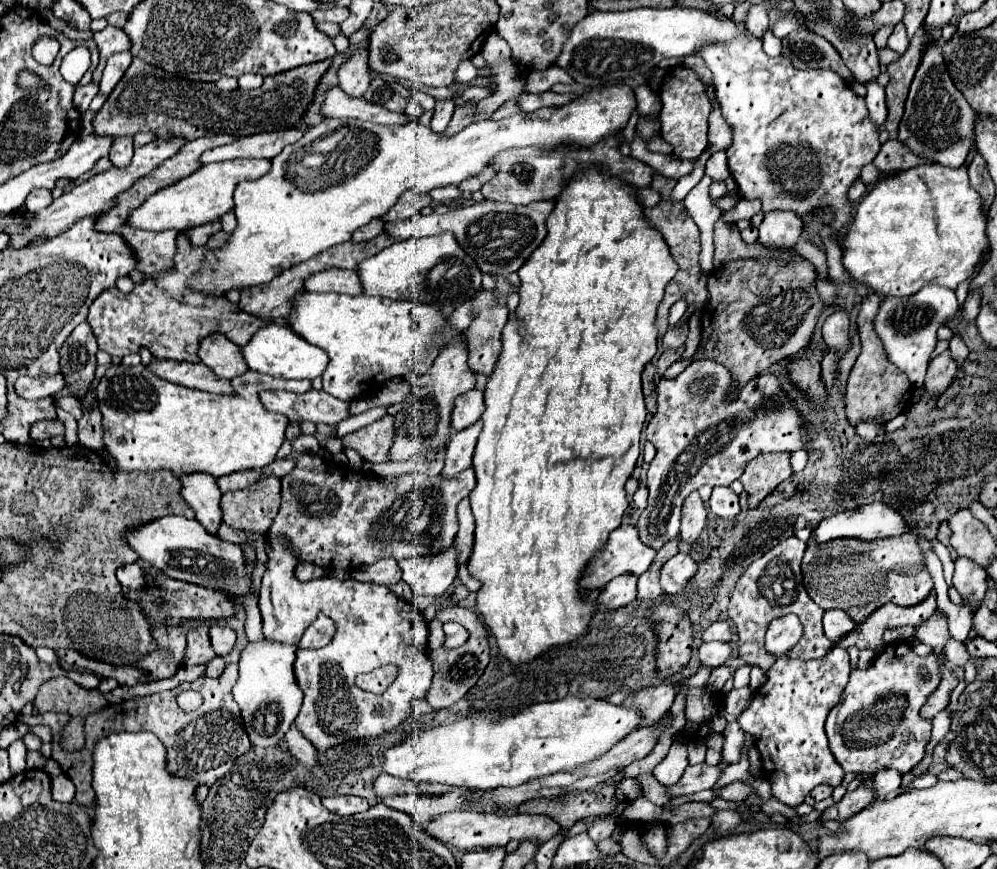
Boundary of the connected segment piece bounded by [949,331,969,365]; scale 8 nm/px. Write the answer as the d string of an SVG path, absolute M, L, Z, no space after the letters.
M953 331L953 339L949 341L949 351L951 351L951 355L953 355L953 357L957 357L955 361L957 361L959 365L961 365L961 363L967 359L969 349L967 349L965 341L959 337L959 333L957 333L957 331Z

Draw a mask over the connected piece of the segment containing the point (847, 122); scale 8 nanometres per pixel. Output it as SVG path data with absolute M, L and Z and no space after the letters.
M745 31L745 35L741 35L741 39L733 39L733 43L709 43L709 47L705 47L705 51L701 51L701 57L705 59L707 67L713 71L713 87L715 87L715 95L721 103L721 113L727 119L727 123L733 127L733 145L727 149L727 159L729 159L729 169L733 179L737 181L739 193L745 199L761 199L763 201L763 209L791 209L795 211L799 217L803 217L809 211L821 209L821 207L831 207L835 213L835 221L829 223L831 227L835 227L837 231L843 229L845 225L849 225L851 221L851 203L847 199L847 191L853 185L855 179L859 179L863 165L871 163L875 159L875 155L881 149L879 143L879 127L869 119L869 111L865 107L863 97L855 95L845 79L841 79L837 73L829 71L829 69L809 69L809 71L801 71L795 69L793 63L789 63L789 59L785 57L769 57L763 47L761 41L753 35L749 35L749 31Z

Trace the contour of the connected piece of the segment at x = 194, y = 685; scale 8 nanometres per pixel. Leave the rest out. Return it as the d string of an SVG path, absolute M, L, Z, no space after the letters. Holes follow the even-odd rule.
M227 665L217 679L199 677L191 683L181 683L179 687L147 697L135 697L117 705L109 705L97 713L87 715L85 719L85 747L79 753L65 753L59 745L57 735L61 733L61 727L69 721L69 715L65 713L39 713L39 715L19 715L17 721L25 725L47 725L51 729L51 747L53 747L53 759L59 763L63 773L73 781L77 793L75 801L83 807L93 807L95 795L91 789L91 751L93 745L101 739L101 735L117 733L117 731L153 731L167 747L169 753L169 771L187 779L197 779L199 783L207 783L209 787L221 779L235 763L237 757L249 751L251 741L245 735L245 725L241 719L241 711L237 703L231 697L231 689L237 681L237 665ZM193 689L201 693L203 705L197 711L181 711L177 705L177 695L181 691Z

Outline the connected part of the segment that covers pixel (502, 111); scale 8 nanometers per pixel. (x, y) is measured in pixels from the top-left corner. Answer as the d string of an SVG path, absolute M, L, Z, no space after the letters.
M507 101L507 103L503 103L497 111L495 111L495 115L491 117L491 119L503 119L503 117L511 117L511 115L515 115L515 113L519 113L521 109L517 107L517 103L515 101Z

